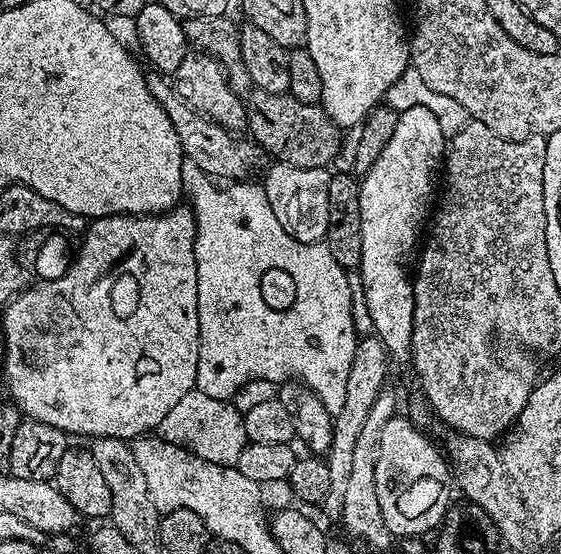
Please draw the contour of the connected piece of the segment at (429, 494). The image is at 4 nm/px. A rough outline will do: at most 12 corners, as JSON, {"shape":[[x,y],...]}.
{"shape":[[397,414],[377,440],[375,491],[394,537],[440,529],[450,461]]}

